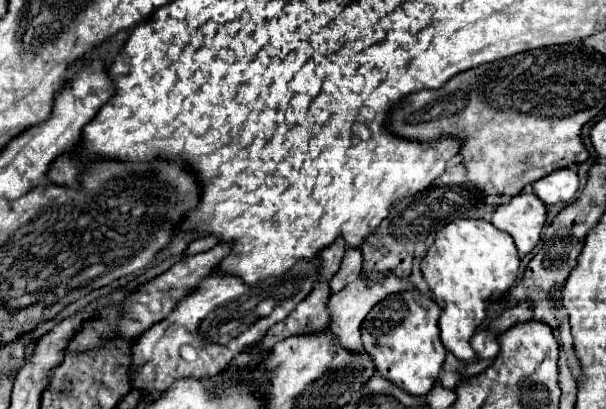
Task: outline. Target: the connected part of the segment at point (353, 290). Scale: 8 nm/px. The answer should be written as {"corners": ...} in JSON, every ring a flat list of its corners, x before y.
{"corners":[[377,275,375,279,371,281,363,281,363,279,355,279,353,283,345,285,345,289,341,289,339,293,331,295,329,303,327,303,327,313,331,315,331,321,329,321,329,333,333,333,335,341,343,347,343,349,349,349,349,353,359,353,363,349,361,345,361,339,359,339,359,325,361,321,365,319,365,315,371,311,371,307,375,303,379,303,381,299,385,299,387,295,391,293,397,293,397,291,407,291,407,289,413,289,413,285,405,279,397,279,395,275]]}

